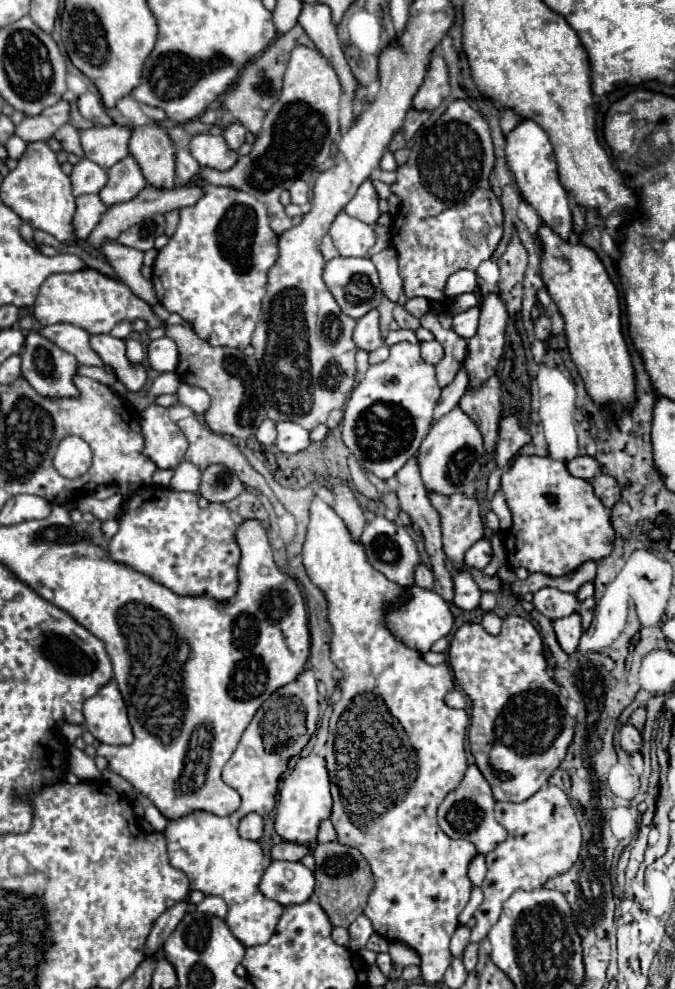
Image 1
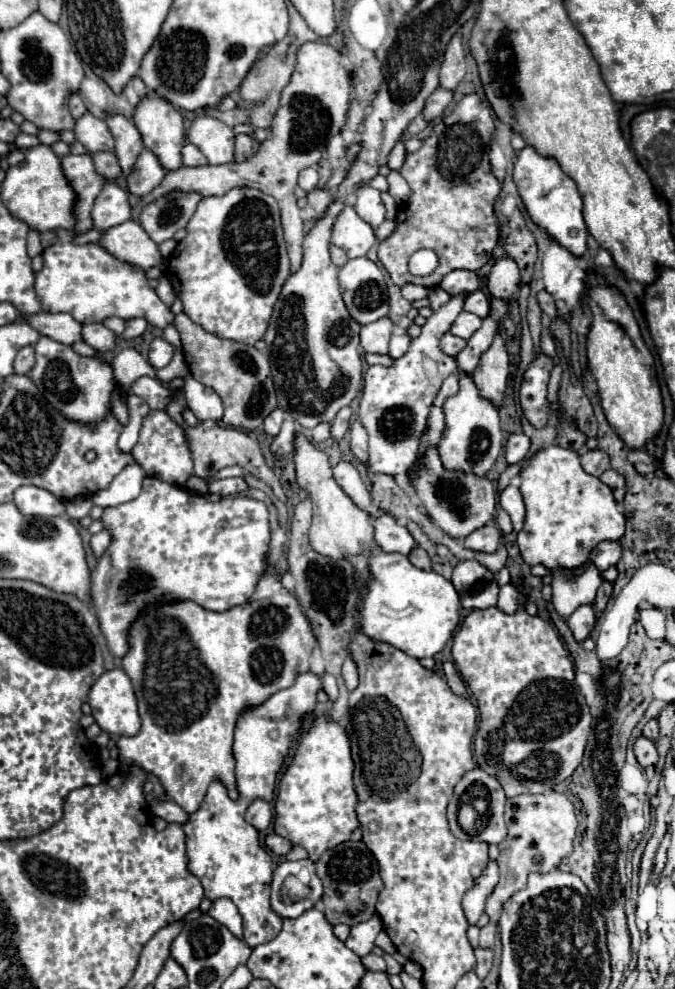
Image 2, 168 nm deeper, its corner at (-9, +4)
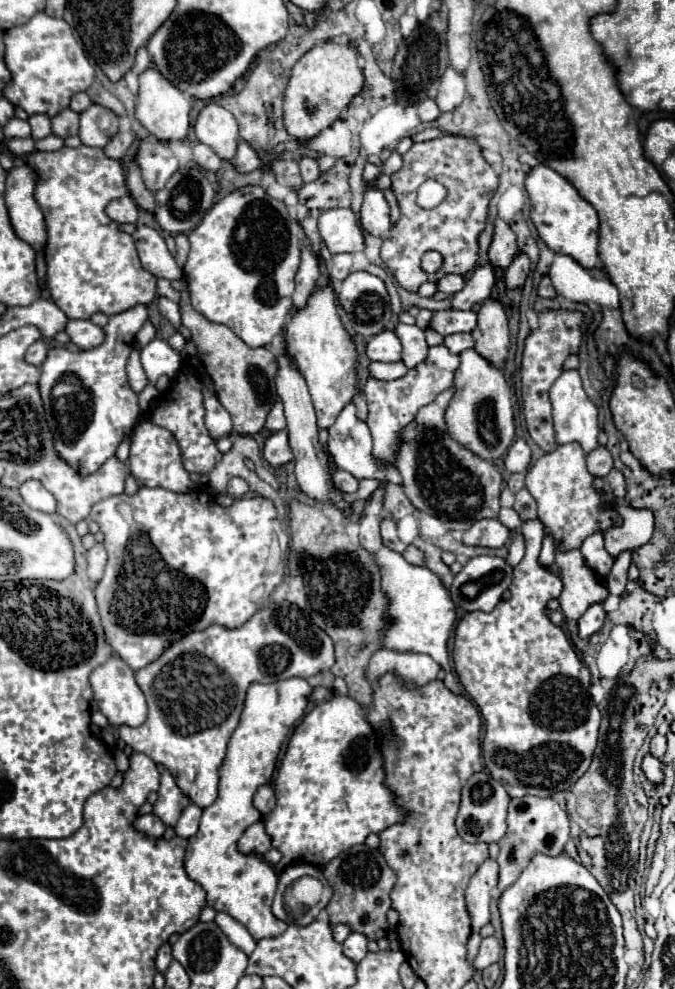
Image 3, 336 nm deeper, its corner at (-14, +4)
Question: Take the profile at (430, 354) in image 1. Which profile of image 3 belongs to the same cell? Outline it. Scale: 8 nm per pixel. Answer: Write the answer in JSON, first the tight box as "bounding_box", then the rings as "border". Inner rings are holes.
{"bounding_box":[444,334,474,354],"border":[[[450,334],[450,336],[444,336],[444,346],[452,354],[462,354],[464,350],[474,348],[474,338],[470,334]]]}

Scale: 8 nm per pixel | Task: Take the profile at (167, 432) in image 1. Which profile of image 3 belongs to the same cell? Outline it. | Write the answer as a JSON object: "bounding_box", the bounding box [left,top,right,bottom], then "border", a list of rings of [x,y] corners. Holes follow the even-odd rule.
{"bounding_box":[128,418,192,492],"border":[[[140,418],[132,430],[132,444],[130,444],[130,460],[128,466],[132,474],[140,480],[142,486],[158,486],[170,492],[190,492],[192,480],[190,474],[182,466],[182,450],[176,438],[162,426]]]}

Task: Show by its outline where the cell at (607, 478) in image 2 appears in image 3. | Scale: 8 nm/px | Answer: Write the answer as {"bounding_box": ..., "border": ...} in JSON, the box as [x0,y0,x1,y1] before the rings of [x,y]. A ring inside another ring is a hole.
{"bounding_box":[606,470,626,498],"border":[[[612,470],[606,476],[606,484],[610,486],[610,490],[612,490],[612,494],[616,498],[624,498],[624,494],[626,494],[626,480],[624,480],[624,476],[622,476],[620,470]]]}

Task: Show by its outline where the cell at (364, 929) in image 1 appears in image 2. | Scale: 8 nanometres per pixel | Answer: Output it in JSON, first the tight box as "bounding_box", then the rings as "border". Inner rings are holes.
{"bounding_box":[345,916,383,956],"border":[[[373,916],[371,920],[367,920],[367,922],[361,922],[361,924],[357,924],[357,926],[353,926],[351,928],[351,934],[349,934],[349,938],[345,940],[345,946],[349,948],[349,950],[353,950],[357,956],[367,956],[369,952],[371,952],[371,948],[375,946],[373,942],[375,942],[375,936],[379,934],[383,930],[383,922],[377,918],[377,916]]]}

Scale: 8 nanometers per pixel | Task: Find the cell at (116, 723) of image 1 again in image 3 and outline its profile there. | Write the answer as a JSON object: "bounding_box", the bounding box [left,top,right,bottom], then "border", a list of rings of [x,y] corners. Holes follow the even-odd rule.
{"bounding_box":[90,656,146,728],"border":[[[110,656],[102,666],[98,666],[90,674],[90,684],[94,690],[94,702],[98,704],[100,712],[108,718],[110,726],[120,728],[120,726],[142,726],[146,720],[146,700],[140,690],[140,686],[134,680],[134,672],[126,662],[122,662],[118,656]]]}

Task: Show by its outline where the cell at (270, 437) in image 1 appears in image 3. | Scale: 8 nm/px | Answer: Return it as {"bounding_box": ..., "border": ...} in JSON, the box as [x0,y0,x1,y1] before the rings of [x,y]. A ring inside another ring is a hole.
{"bounding_box":[266,402,286,432],"border":[[[276,402],[266,418],[266,428],[270,432],[278,432],[278,430],[284,430],[286,428],[286,416],[284,416],[284,408],[282,408],[282,402]]]}

